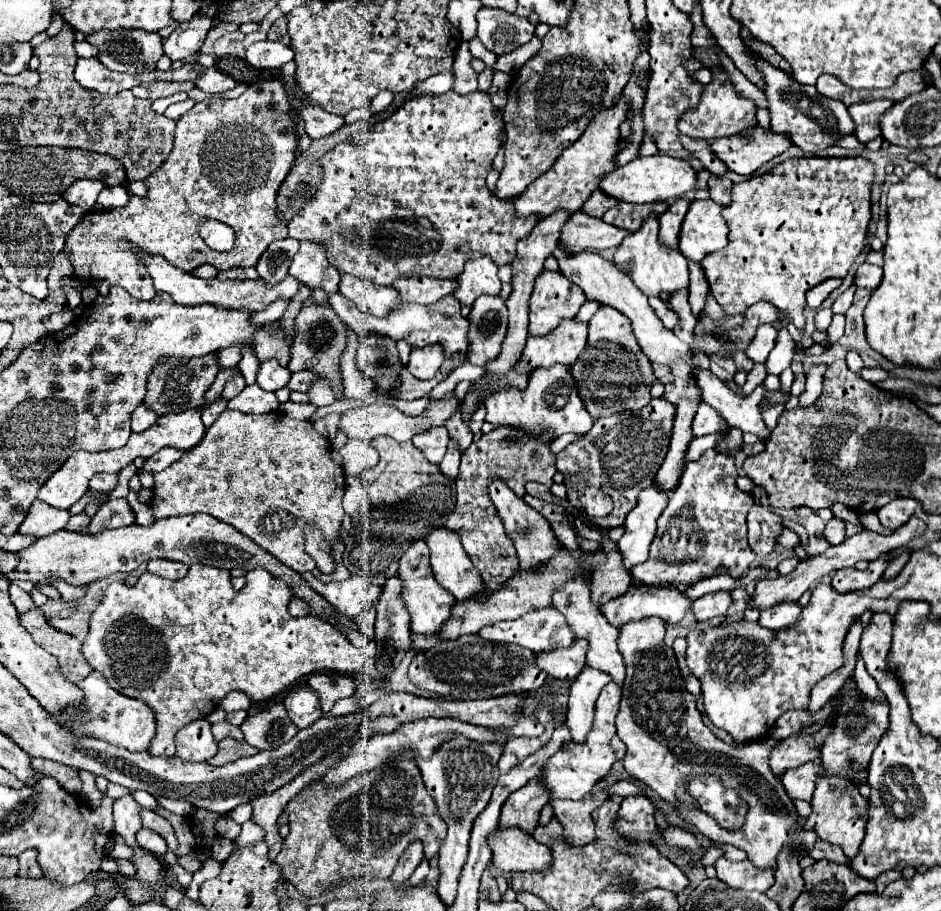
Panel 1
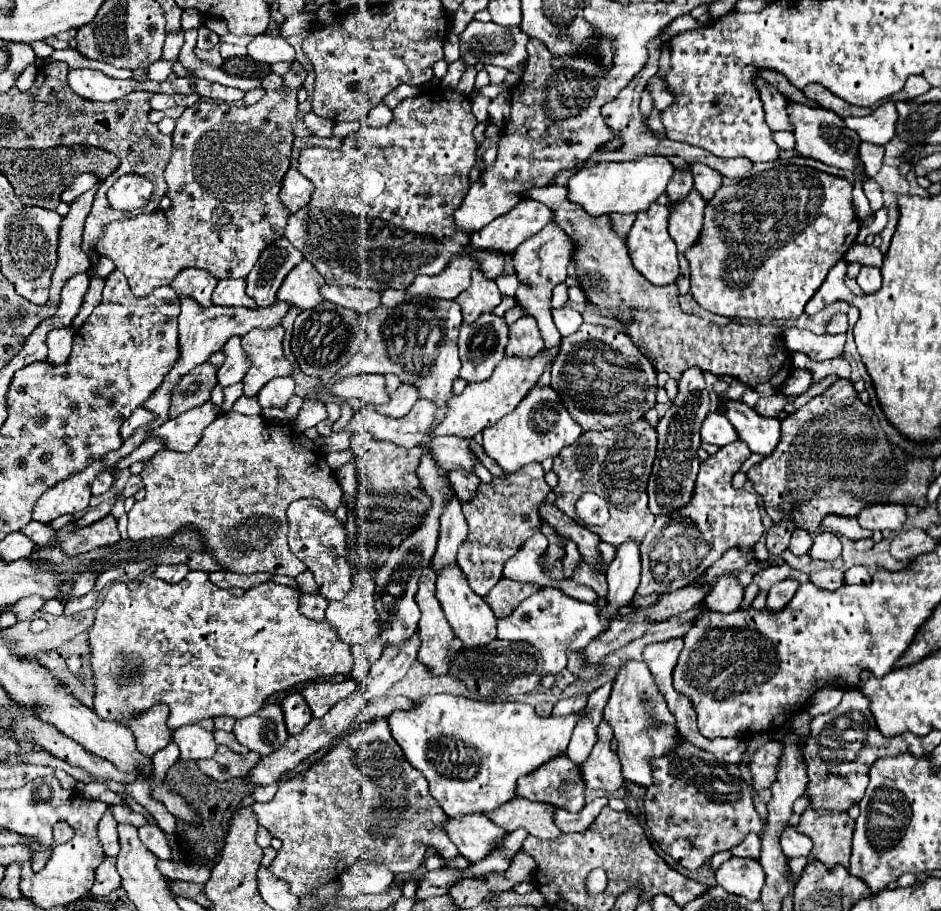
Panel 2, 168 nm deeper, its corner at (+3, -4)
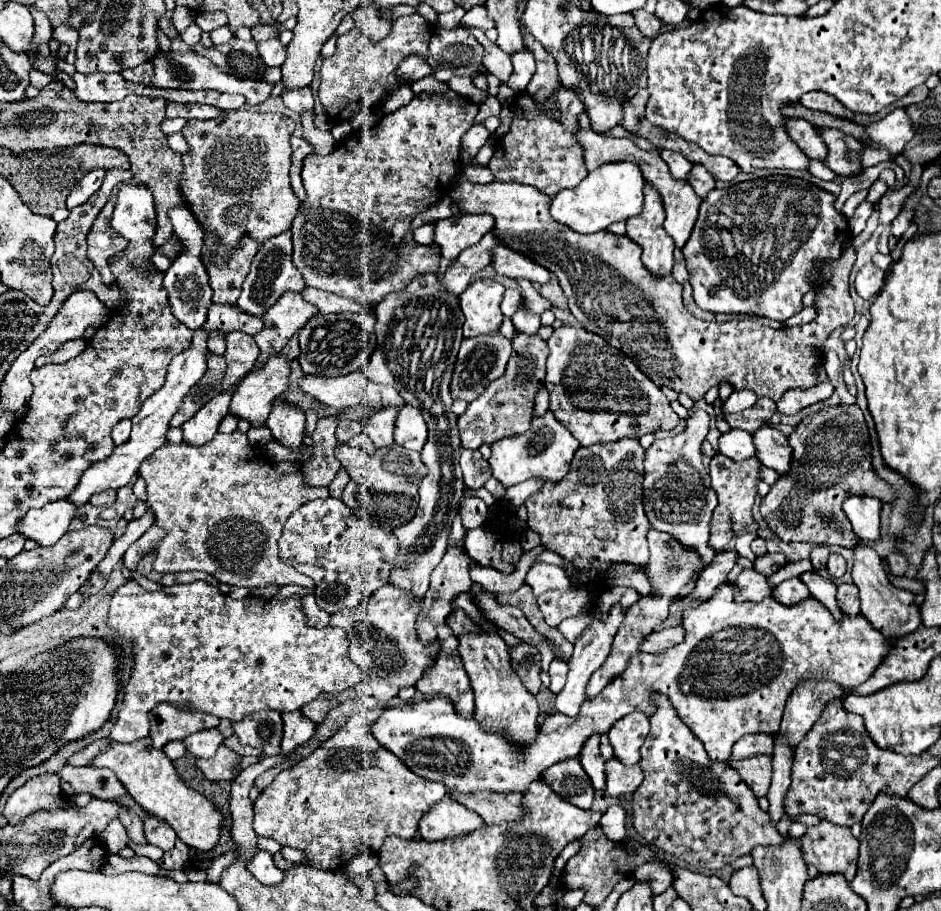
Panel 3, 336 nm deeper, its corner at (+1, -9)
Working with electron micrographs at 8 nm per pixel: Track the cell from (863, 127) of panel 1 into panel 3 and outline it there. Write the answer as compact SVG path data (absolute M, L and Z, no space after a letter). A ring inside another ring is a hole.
M894 109L884 119L874 121L864 129L868 135L868 139L864 141L864 155L862 155L864 168L894 161L894 157L898 157L904 151L906 143L914 137L910 119L904 109Z

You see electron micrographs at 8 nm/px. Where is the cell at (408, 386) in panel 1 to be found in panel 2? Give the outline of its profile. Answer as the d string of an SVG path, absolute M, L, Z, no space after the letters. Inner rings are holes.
M352 374L346 378L336 378L332 394L342 400L360 400L372 404L384 404L384 376L378 374Z

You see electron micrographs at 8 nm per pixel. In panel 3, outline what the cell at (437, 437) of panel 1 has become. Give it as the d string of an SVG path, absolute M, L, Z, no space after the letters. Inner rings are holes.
M460 447L460 467L464 473L464 485L470 489L480 489L490 477L490 465L476 449Z

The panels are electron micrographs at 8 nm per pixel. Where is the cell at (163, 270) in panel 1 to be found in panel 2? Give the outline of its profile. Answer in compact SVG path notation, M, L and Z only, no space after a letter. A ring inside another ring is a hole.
M182 298L180 300L180 306L182 306L182 314L178 318L180 322L180 338L178 338L178 344L180 344L180 358L174 362L174 366L168 370L168 374L164 376L164 382L152 392L152 396L144 402L144 408L148 412L152 412L156 416L154 422L150 422L150 426L140 426L140 430L136 430L136 434L132 434L130 438L124 440L124 444L114 450L112 454L106 454L102 458L106 470L112 470L116 468L116 464L126 458L134 448L138 448L146 438L148 434L152 434L152 430L156 430L156 426L162 426L166 420L168 420L168 410L170 410L170 398L172 398L172 392L176 388L176 384L180 382L180 378L184 378L184 374L188 374L192 368L204 364L210 360L210 356L218 350L222 350L224 342L238 334L238 336L244 336L248 334L250 330L254 328L266 328L266 326L276 326L280 324L280 320L284 318L284 314L288 312L288 304L286 302L276 302L274 306L270 308L254 308L254 310L248 310L248 308L230 308L230 306L210 306L208 308L202 308L198 306L192 298Z

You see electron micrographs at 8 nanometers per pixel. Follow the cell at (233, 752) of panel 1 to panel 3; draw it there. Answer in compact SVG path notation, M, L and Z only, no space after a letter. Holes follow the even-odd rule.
M222 745L212 759L198 759L196 765L210 781L232 781L238 773L258 761L258 757L242 757Z

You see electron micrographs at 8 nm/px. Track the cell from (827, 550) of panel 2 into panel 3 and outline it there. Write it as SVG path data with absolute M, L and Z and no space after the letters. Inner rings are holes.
M830 553L830 559L828 559L826 569L828 569L828 573L830 573L834 579L838 579L838 577L842 577L842 575L846 573L848 565L846 565L846 559L844 559L840 553Z

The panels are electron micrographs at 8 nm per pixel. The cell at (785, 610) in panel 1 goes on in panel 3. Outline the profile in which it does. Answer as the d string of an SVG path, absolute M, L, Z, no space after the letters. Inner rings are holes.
M792 577L792 579L782 581L782 583L774 589L772 597L774 597L778 603L782 603L782 605L794 605L794 603L798 603L798 601L810 597L810 591L808 591L808 587L802 583L800 577Z

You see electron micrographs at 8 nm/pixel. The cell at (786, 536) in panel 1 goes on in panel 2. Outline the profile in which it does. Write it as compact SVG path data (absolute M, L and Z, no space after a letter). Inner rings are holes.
M796 530L792 534L792 540L790 540L790 546L788 550L794 554L794 556L804 556L808 554L808 550L812 548L812 536L804 530Z

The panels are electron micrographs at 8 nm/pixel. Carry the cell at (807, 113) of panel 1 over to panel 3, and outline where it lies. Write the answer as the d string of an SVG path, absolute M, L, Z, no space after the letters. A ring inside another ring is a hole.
M818 129L818 133L828 147L828 155L822 159L822 165L838 175L860 175L864 171L864 145L858 139L852 139L838 129Z

